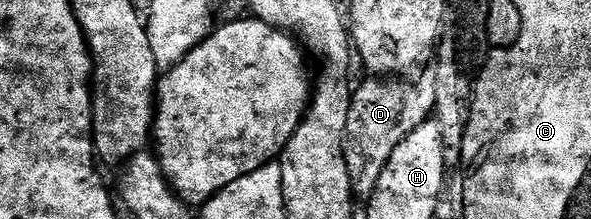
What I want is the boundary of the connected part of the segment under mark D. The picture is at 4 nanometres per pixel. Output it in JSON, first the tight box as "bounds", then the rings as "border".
{"bounds":[343,76,435,196],"border":[[[371,76],[367,79],[368,82],[360,86],[358,83],[354,87],[343,132],[343,156],[347,161],[347,170],[356,179],[363,178],[363,182],[356,181],[353,186],[354,193],[362,196],[370,195],[375,189],[383,165],[397,144],[409,132],[413,132],[413,128],[424,125],[435,108],[433,94],[411,82],[392,80],[387,76]]]}

